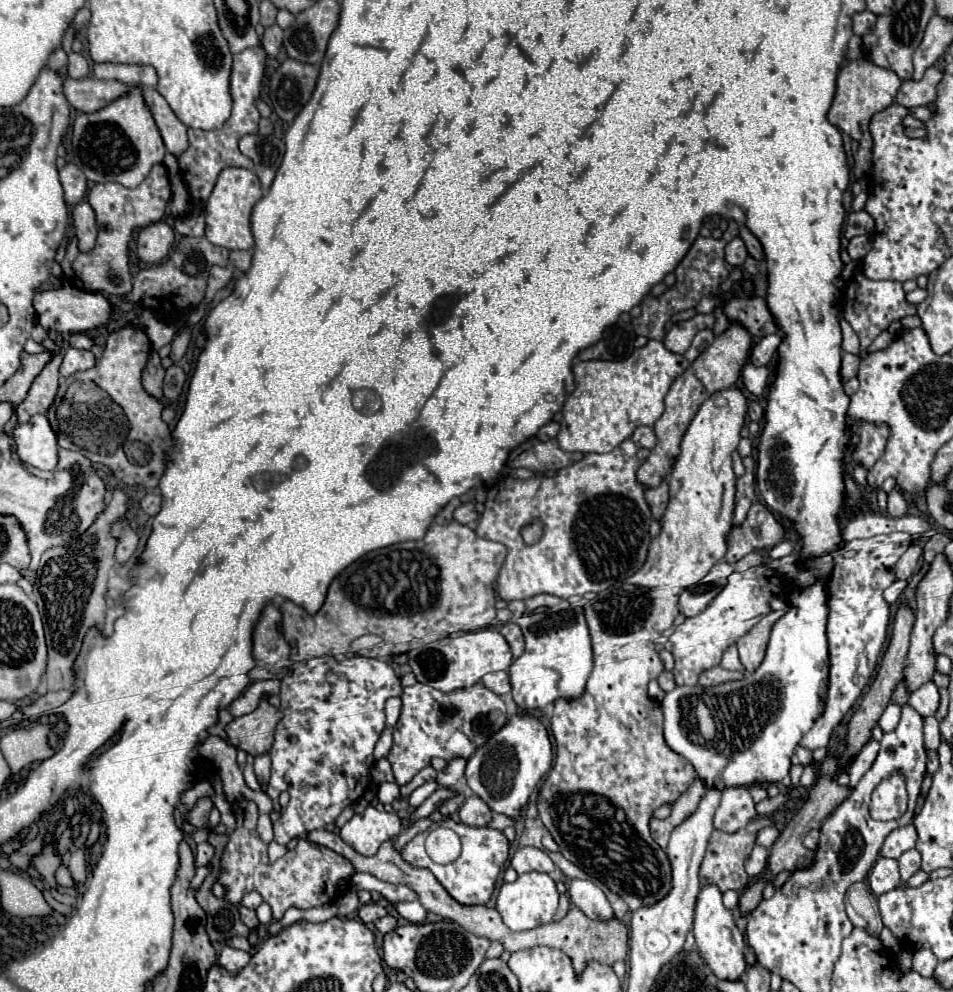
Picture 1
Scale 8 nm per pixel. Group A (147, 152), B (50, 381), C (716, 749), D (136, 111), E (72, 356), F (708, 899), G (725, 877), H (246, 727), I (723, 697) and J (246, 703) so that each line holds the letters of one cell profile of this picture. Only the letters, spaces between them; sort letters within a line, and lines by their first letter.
A D
B
C I
E
F
G
H
J

